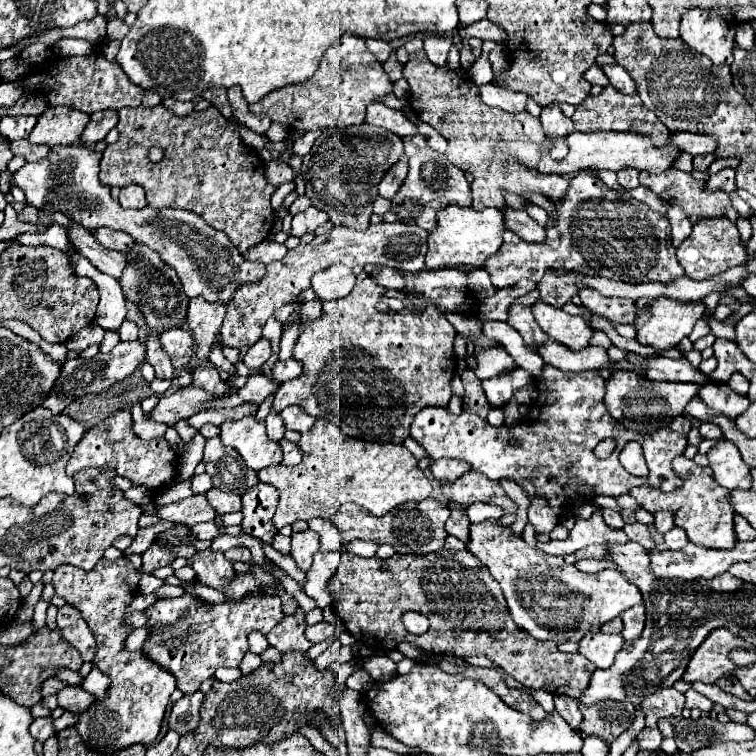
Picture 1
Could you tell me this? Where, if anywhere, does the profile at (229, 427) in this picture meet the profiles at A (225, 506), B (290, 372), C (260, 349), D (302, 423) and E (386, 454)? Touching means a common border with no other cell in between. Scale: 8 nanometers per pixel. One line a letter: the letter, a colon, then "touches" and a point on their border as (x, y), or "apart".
A: apart
B: apart
C: apart
D: apart
E: touches (269, 466)

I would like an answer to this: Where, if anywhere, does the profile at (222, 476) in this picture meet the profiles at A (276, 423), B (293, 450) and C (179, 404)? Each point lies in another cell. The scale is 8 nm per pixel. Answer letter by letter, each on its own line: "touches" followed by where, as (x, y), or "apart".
A: apart
B: apart
C: apart

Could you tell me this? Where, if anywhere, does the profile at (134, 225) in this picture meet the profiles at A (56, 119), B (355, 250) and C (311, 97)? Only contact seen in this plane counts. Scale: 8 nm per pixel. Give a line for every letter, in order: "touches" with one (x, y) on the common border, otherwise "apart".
A: touches (64, 144)
B: touches (248, 283)
C: apart

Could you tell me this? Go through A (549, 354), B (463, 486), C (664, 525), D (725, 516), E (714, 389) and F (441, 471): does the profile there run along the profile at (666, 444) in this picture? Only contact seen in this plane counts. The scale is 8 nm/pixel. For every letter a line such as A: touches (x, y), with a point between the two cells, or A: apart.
A: touches (568, 371)
B: touches (484, 475)
C: apart
D: touches (656, 486)
E: apart
F: touches (453, 459)

